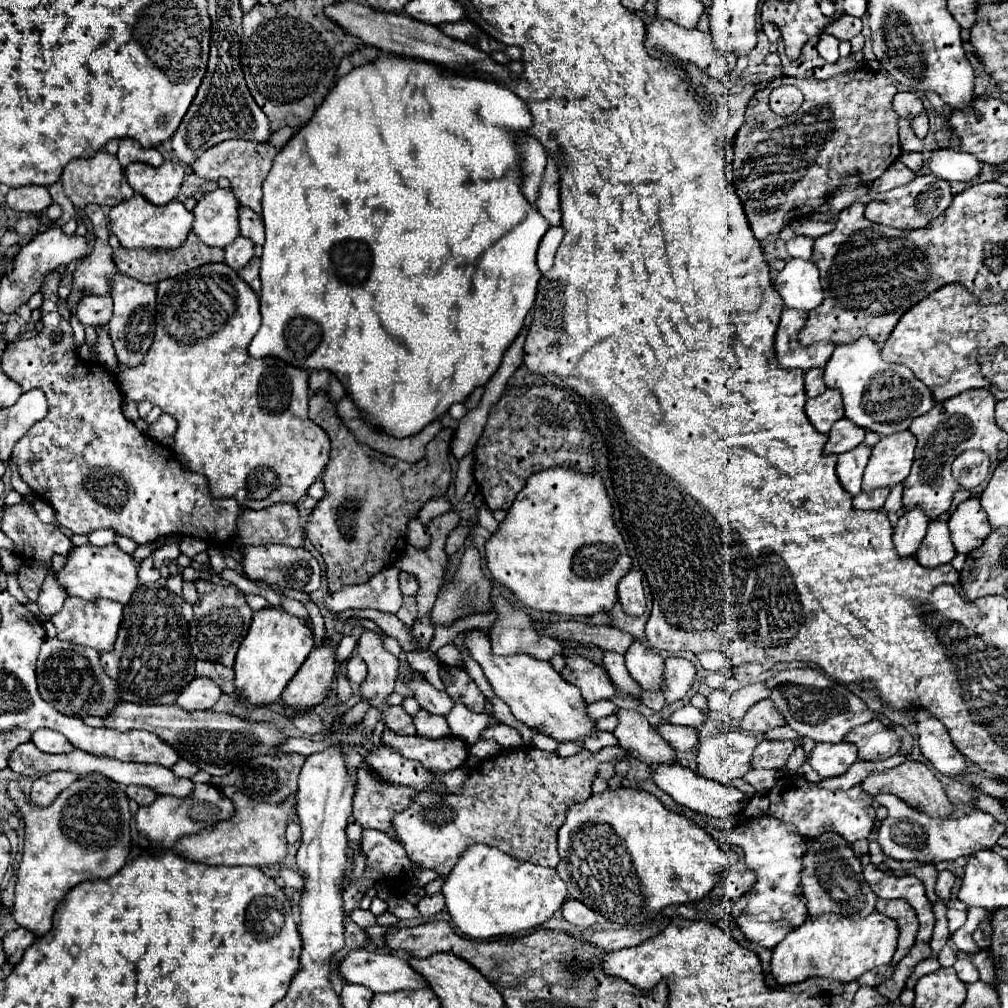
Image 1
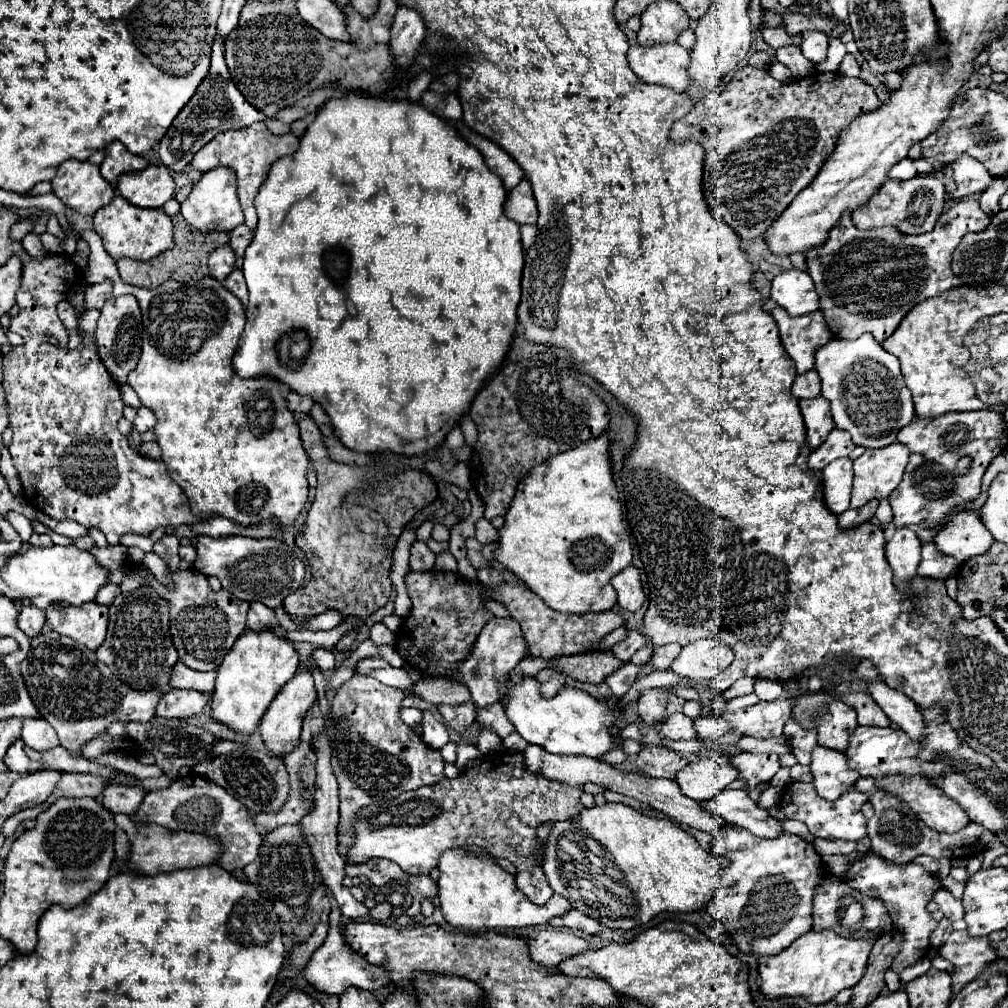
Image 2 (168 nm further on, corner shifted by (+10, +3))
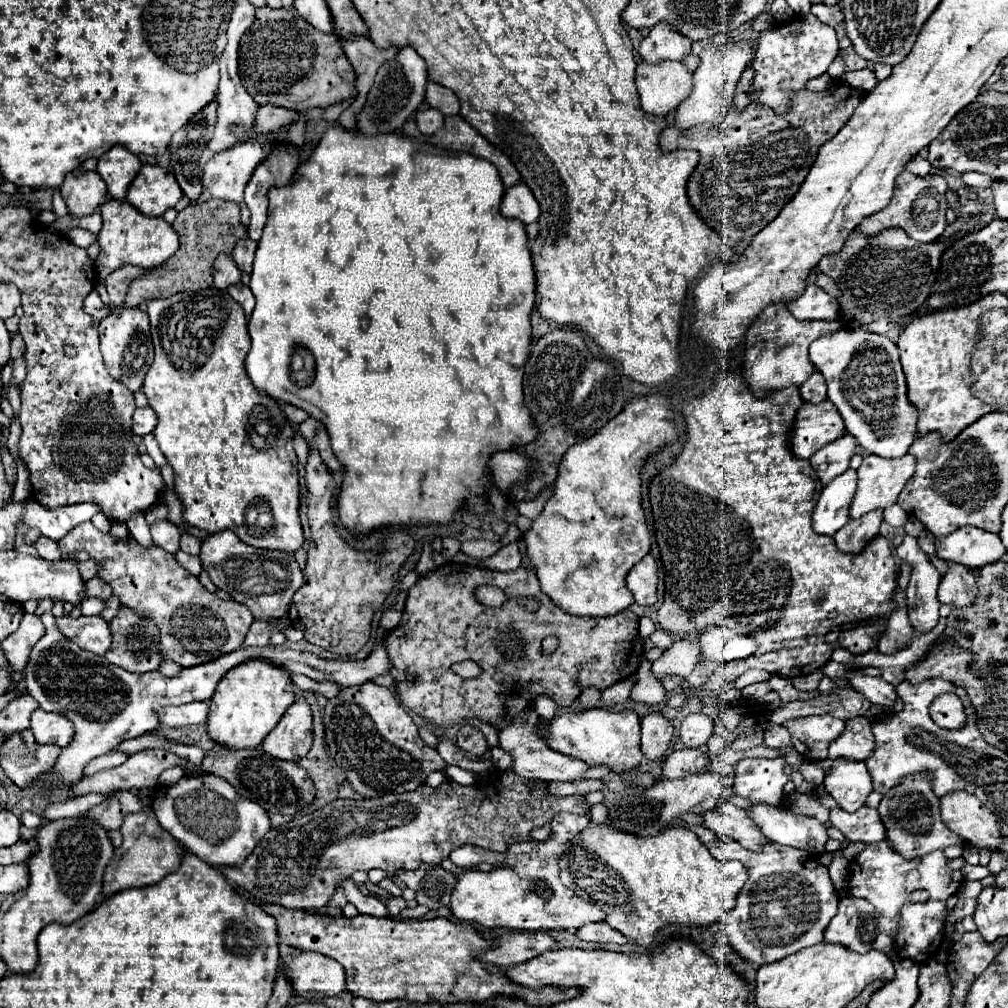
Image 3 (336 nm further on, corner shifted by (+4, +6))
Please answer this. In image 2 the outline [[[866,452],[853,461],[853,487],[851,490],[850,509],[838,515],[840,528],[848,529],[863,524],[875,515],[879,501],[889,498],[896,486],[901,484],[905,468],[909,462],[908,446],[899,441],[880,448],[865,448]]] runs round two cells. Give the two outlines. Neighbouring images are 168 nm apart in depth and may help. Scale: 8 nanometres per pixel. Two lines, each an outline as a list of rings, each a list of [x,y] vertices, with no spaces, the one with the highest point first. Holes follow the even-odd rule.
[[[899,441],[880,448],[865,448],[866,452],[853,461],[853,487],[851,490],[850,508],[861,508],[872,499],[889,498],[896,486],[901,484],[905,468],[909,462],[908,446]]]
[[[872,499],[867,504],[863,504],[861,508],[850,508],[842,514],[838,515],[838,525],[840,528],[848,529],[858,524],[863,524],[875,515],[878,508],[879,500]]]

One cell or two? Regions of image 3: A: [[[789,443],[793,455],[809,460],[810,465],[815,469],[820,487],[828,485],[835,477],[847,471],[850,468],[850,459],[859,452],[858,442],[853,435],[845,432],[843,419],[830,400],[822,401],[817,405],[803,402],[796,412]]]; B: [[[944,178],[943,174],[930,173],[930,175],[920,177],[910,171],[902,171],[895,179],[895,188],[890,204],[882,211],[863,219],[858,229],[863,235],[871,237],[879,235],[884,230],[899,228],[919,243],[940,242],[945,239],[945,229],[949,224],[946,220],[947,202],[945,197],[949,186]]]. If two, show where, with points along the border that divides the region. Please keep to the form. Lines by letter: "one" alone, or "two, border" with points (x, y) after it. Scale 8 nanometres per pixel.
A: two, border (846, 433), (822, 446), (809, 460)
B: one

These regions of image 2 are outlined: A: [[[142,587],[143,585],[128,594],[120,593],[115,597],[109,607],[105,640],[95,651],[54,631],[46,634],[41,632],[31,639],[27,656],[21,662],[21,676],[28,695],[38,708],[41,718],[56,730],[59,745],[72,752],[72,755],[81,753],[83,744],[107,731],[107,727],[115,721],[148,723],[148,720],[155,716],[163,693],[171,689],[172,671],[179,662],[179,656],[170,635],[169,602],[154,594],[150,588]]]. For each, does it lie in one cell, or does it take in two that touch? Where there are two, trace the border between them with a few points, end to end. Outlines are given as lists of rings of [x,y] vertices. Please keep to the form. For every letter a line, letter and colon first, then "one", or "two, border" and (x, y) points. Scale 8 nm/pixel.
A: two, border (95, 651), (94, 655), (110, 672), (133, 689), (139, 691), (157, 689), (162, 693)

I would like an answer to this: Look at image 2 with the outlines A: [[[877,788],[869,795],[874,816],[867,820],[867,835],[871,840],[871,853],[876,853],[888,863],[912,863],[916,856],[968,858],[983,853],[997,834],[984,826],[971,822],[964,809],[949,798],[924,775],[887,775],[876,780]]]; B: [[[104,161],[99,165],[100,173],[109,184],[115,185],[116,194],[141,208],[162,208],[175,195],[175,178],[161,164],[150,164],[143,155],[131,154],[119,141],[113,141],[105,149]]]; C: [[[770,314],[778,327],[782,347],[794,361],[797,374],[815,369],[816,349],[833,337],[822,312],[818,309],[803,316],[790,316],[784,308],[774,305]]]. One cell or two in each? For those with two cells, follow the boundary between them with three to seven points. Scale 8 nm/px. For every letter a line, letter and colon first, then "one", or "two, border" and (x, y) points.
A: two, border (877, 787), (894, 795), (921, 821), (938, 831), (958, 831), (970, 822)
B: two, border (150, 164), (139, 170), (125, 171), (116, 179), (115, 185)
C: one

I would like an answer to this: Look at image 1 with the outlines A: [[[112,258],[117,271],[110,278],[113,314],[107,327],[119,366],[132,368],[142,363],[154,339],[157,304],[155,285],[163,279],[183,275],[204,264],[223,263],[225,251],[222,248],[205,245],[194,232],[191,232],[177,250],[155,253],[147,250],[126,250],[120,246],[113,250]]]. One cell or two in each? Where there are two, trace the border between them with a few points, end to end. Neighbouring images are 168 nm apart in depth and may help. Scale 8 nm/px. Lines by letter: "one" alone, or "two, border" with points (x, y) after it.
A: two, border (117, 270), (124, 272), (131, 278), (151, 283), (154, 286)

